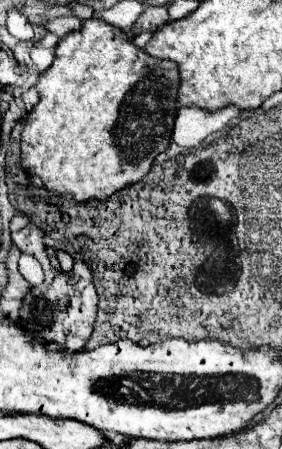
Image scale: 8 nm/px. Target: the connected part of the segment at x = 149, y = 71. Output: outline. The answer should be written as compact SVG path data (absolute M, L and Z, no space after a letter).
M102 18L84 20L80 30L64 36L58 42L54 64L36 82L40 102L28 114L28 122L26 122L24 132L22 132L22 166L28 168L30 174L36 174L44 182L44 186L52 192L58 192L58 194L68 192L68 194L76 196L76 200L90 200L90 198L106 200L114 192L142 180L148 174L148 170L152 166L152 160L168 148L170 134L172 134L172 128L174 128L174 120L176 120L176 114L178 114L178 102L176 102L178 86L180 86L180 72L178 72L178 66L172 60L156 60L156 58L148 56L142 48L138 48L134 44L134 36L130 32L126 32L118 26L112 26Z

